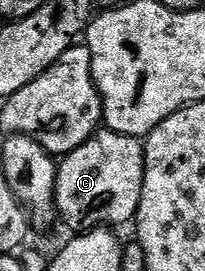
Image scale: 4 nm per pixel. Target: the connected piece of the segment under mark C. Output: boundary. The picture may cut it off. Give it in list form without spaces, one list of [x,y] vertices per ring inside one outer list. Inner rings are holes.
[[[99,130],[89,136],[76,150],[66,153],[58,164],[58,177],[54,187],[54,203],[57,215],[70,228],[91,232],[93,228],[105,228],[114,224],[126,224],[135,219],[140,206],[140,194],[144,186],[143,141],[136,136],[125,136],[119,132]]]

